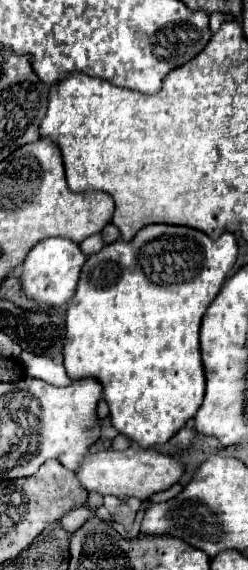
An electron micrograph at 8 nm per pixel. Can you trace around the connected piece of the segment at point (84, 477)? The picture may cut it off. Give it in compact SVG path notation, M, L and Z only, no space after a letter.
M132 444L128 450L102 450L94 454L86 454L82 458L82 464L76 470L78 484L86 492L98 492L102 496L116 496L120 500L128 500L132 496L138 496L140 500L146 500L154 492L166 490L172 484L178 482L182 476L182 462L172 460L170 456L164 456L152 448L140 448Z

